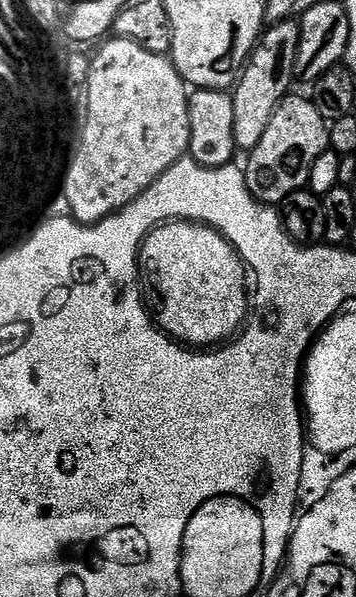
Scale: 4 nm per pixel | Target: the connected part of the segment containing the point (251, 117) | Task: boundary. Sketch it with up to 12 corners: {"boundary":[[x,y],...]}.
{"boundary":[[299,21],[274,22],[233,86],[235,147],[292,92]]}

